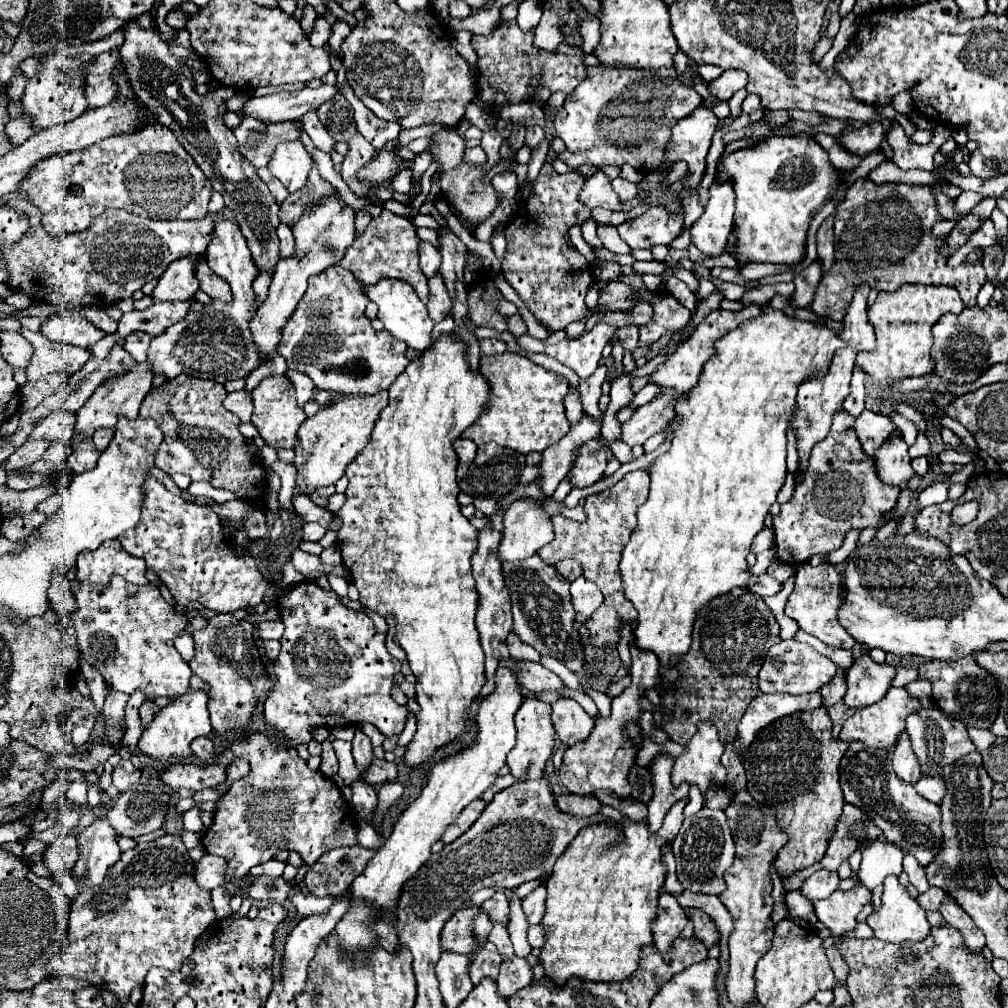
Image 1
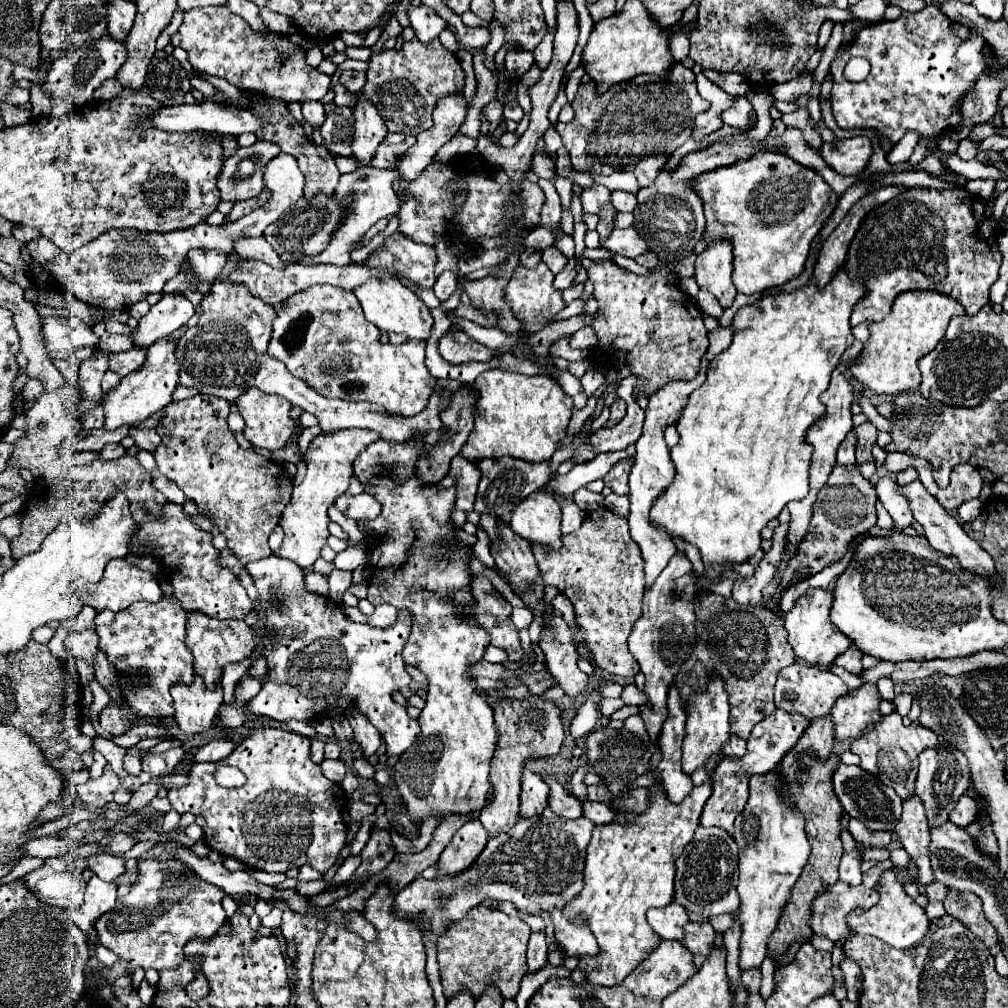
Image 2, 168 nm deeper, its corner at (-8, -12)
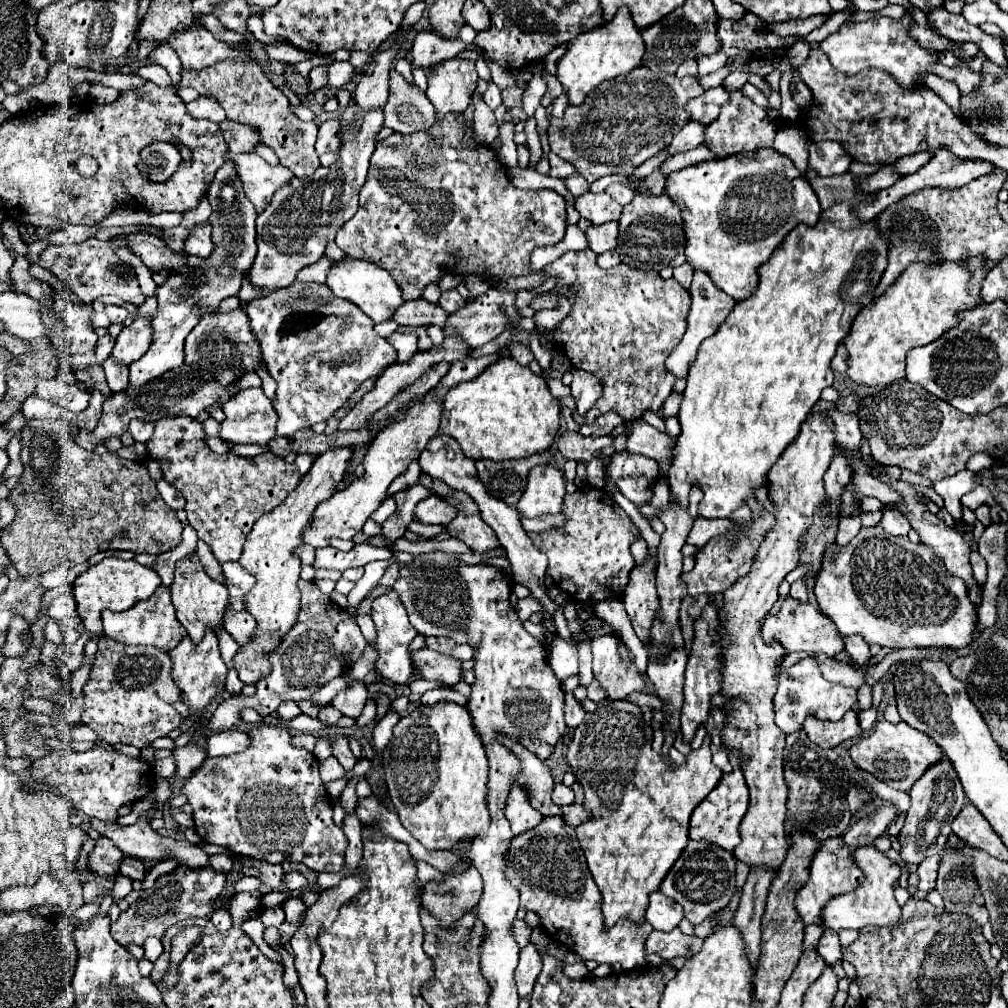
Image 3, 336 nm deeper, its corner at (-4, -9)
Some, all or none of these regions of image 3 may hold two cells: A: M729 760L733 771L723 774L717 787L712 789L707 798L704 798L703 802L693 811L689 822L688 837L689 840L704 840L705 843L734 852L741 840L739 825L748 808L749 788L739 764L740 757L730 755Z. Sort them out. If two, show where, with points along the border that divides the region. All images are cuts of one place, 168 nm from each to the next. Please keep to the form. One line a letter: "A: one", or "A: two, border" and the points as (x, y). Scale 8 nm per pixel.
A: one

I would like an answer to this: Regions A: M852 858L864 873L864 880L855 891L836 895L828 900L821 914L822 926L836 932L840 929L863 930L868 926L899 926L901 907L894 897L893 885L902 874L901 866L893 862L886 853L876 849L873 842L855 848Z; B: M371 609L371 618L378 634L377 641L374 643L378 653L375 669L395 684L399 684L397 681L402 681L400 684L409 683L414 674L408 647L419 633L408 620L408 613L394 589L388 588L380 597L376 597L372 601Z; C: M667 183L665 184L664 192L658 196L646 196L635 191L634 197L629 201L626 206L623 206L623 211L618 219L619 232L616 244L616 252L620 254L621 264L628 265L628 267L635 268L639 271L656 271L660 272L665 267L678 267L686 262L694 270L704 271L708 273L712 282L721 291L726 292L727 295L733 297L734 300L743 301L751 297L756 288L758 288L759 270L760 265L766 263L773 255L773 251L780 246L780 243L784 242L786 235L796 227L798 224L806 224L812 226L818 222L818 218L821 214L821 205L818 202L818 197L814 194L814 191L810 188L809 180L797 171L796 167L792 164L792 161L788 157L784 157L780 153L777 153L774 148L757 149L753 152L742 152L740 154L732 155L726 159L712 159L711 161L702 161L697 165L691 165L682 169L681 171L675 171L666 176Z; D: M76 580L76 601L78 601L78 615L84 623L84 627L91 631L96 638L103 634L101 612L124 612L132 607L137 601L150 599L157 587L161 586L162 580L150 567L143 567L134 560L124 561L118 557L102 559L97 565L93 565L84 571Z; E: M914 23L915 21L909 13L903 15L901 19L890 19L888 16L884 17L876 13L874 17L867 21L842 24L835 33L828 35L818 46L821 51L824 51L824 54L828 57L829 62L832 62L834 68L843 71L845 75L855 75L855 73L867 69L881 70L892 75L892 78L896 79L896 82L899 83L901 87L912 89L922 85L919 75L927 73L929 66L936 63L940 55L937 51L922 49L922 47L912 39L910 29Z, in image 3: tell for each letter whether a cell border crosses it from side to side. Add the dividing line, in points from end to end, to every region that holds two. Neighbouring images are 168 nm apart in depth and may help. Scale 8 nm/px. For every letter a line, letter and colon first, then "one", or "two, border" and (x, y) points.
A: one
B: one
C: two, border (663, 194), (680, 209), (682, 229), (685, 236), (684, 254), (686, 261)
D: one
E: one

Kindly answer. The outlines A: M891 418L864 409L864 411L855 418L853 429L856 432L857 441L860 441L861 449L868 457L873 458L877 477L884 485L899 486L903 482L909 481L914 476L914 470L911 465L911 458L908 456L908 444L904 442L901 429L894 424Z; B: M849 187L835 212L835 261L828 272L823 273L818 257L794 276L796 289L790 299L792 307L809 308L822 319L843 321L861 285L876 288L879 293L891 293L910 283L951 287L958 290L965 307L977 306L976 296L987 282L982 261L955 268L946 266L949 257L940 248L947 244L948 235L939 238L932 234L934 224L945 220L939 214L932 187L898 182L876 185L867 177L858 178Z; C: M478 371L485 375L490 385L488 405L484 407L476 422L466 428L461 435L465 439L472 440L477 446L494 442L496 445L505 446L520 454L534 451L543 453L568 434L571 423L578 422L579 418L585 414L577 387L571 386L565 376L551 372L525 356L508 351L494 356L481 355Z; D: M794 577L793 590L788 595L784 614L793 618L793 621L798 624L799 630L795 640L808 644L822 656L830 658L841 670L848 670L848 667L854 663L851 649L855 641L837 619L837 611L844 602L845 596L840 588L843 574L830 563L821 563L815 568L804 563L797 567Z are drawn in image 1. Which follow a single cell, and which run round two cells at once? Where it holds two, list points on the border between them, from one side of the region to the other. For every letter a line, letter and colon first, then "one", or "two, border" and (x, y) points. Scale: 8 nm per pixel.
A: two, border (902, 439), (898, 435), (893, 434), (874, 452), (873, 457)
B: two, border (823, 273), (815, 289), (814, 297), (809, 303), (809, 307)
C: two, border (570, 384), (563, 397), (563, 405), (564, 415), (571, 422)
D: two, border (799, 630), (811, 633), (832, 647), (850, 649)

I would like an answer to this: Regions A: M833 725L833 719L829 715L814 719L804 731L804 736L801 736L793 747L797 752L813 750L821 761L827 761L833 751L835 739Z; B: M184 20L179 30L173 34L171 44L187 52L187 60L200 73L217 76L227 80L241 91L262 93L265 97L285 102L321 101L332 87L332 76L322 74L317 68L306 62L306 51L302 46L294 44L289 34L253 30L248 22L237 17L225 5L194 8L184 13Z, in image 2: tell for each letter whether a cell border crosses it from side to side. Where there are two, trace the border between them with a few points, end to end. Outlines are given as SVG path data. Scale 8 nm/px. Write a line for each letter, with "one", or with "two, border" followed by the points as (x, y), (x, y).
A: one
B: one

